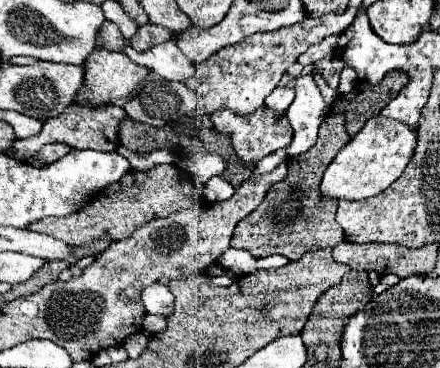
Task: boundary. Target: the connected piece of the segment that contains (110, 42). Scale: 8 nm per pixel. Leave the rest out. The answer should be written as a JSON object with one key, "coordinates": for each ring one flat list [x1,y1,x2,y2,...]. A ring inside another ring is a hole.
{"coordinates":[[106,21,102,27,100,27,100,37,102,37,102,47,108,49,108,51,124,51,124,45,126,45,126,39,120,31,120,27,112,21]]}

